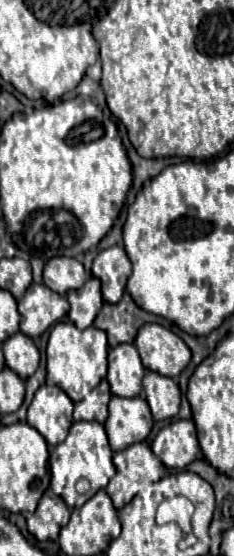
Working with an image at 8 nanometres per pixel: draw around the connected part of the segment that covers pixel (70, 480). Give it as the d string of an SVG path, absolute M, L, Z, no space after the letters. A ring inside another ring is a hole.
M73 422L69 436L65 438L65 442L61 442L59 446L55 446L55 450L51 452L51 490L61 496L69 508L81 508L81 504L85 504L85 500L89 500L97 490L105 488L109 478L115 474L115 466L111 462L111 448L109 448L109 440L105 434L103 424L99 422ZM85 478L89 480L89 496L81 496L77 492L77 482Z

